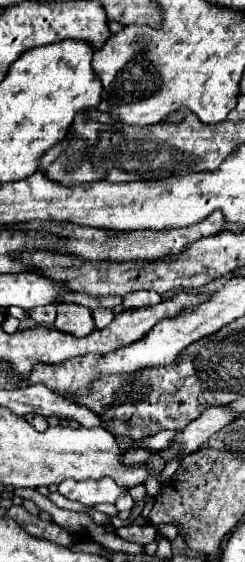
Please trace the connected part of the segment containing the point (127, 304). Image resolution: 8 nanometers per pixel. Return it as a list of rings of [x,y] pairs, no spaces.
[[[134,291],[130,295],[124,297],[122,307],[124,309],[136,309],[136,307],[150,307],[158,305],[162,301],[162,297],[156,291]]]

